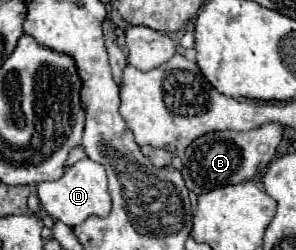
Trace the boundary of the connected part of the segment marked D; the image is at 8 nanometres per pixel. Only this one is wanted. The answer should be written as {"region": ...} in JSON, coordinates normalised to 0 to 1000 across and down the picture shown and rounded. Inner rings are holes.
{"region":[[[287,628],[240,660],[206,716],[152,724],[125,740],[139,828],[193,884],[213,884],[233,908],[274,900],[294,868],[361,868],[375,852],[375,788],[361,764],[361,700],[341,652]]]}

